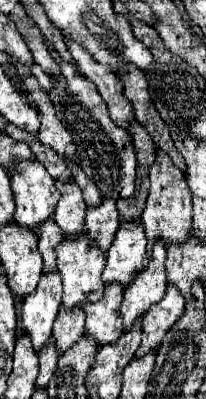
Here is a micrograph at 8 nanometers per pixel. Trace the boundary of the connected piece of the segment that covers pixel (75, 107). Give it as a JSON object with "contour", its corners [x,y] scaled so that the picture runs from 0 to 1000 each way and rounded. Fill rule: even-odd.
{"contour":[[[228,110],[248,140],[286,160],[296,201],[248,201],[257,221],[238,226],[238,246],[267,266],[267,286],[296,301],[296,311],[345,331],[354,361],[374,366],[374,391],[403,416],[403,431],[471,461],[490,491],[519,496],[626,496],[655,481],[655,426],[665,426],[665,396],[646,381],[636,341],[607,321],[578,321],[519,276],[519,261],[490,251],[490,241],[461,226],[461,211],[442,201],[403,195],[403,185],[335,155],[316,155],[286,130]]]}

